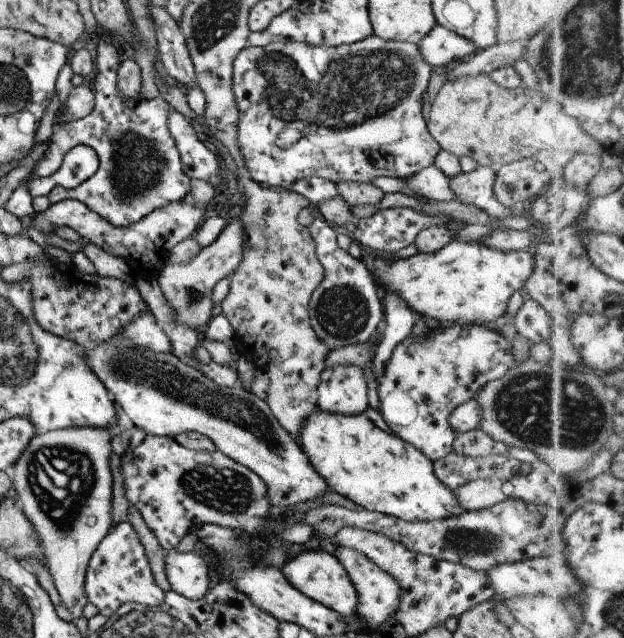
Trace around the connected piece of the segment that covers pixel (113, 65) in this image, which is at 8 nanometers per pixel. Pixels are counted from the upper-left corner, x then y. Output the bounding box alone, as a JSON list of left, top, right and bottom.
[35,29,191,228]

